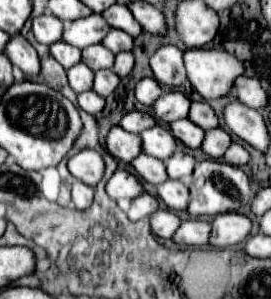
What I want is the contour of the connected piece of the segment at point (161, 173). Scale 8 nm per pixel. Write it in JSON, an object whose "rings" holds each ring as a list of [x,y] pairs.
{"rings":[[[142,153],[140,157],[136,157],[132,161],[132,167],[136,169],[136,173],[144,181],[148,181],[152,185],[160,185],[160,183],[164,183],[168,179],[168,173],[166,173],[164,163],[158,161],[158,159],[154,159],[154,157],[150,157],[150,155],[146,155],[146,153]]]}

